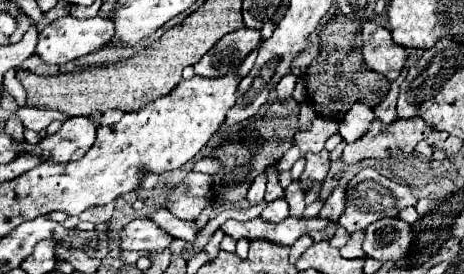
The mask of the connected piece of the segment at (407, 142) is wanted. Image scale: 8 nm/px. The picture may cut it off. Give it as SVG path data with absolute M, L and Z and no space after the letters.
M373 119L369 131L361 139L347 143L343 149L343 161L353 165L363 159L387 159L401 153L411 153L421 139L427 139L433 127L425 119L397 119L385 125L381 119Z

